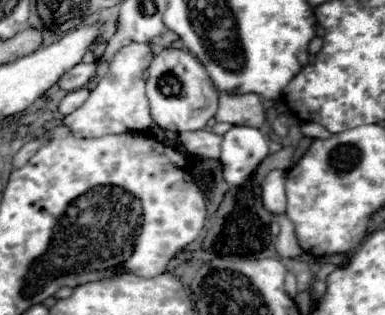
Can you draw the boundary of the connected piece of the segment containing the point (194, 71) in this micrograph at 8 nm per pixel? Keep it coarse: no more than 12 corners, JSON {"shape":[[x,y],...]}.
{"shape":[[165,48],[147,74],[151,116],[201,130],[219,92],[189,50]]}

